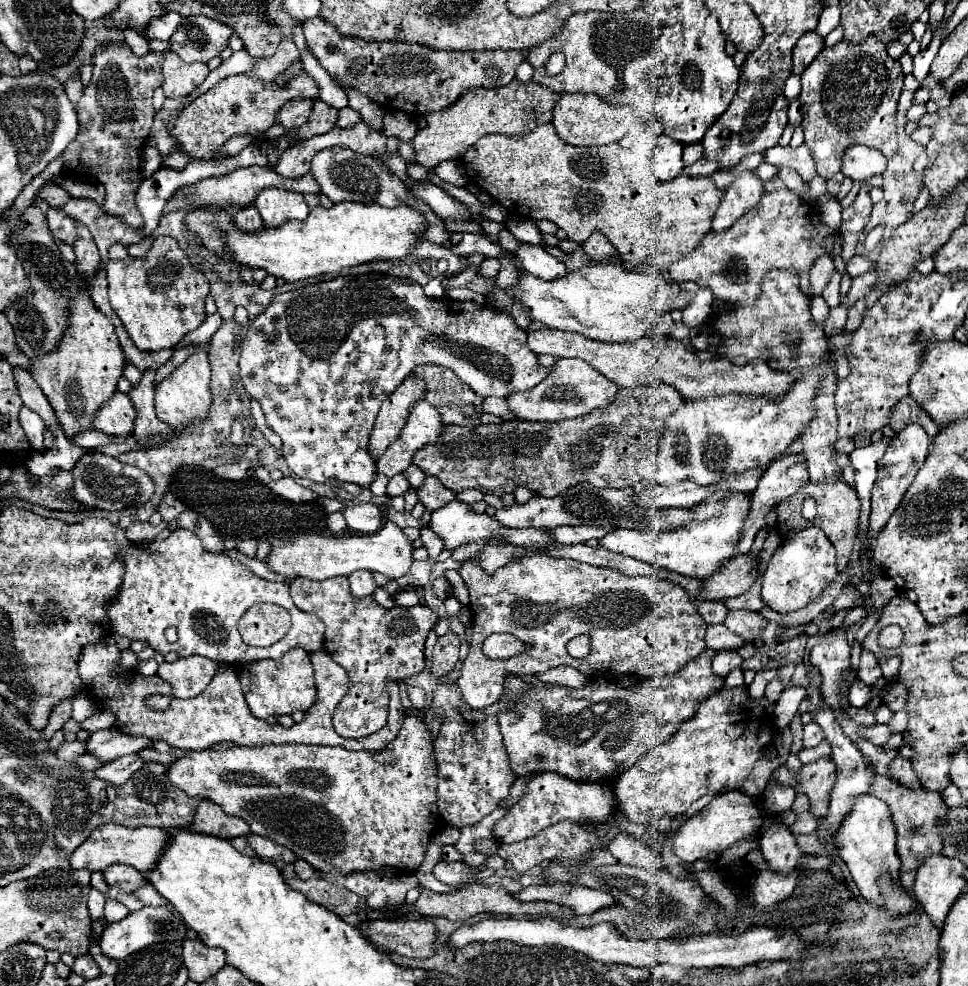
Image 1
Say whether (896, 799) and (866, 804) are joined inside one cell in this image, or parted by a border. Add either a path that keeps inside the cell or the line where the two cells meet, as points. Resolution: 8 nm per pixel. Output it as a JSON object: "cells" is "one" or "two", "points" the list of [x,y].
{"cells":"two","points":[[871,793],[876,798],[883,800],[891,812],[891,819],[893,819],[895,826],[895,847],[901,862],[899,880]]}

